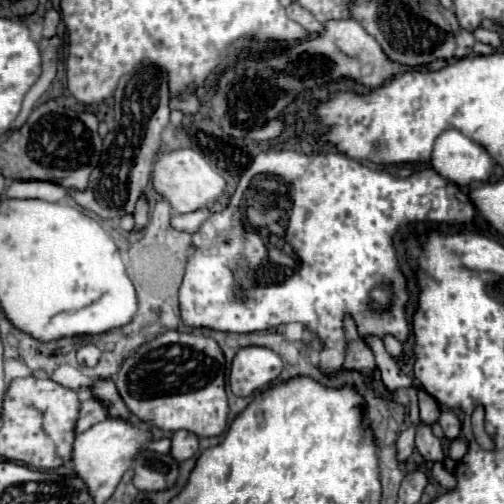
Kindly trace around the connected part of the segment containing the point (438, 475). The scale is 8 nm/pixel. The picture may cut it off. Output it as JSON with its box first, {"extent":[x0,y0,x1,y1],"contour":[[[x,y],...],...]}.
{"extent":[432,464,456,490],"contour":[[[434,464],[434,468],[432,468],[432,478],[434,478],[440,486],[444,486],[446,490],[452,490],[452,488],[456,486],[456,478],[454,478],[452,474],[448,474],[442,464]]]}

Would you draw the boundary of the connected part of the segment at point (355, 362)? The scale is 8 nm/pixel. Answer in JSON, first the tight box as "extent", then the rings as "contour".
{"extent":[344,316,374,380],"contour":[[[352,316],[344,318],[344,334],[346,334],[346,358],[344,358],[344,368],[354,368],[366,374],[366,380],[370,380],[372,368],[374,368],[374,354],[372,350],[360,340],[356,324]]]}

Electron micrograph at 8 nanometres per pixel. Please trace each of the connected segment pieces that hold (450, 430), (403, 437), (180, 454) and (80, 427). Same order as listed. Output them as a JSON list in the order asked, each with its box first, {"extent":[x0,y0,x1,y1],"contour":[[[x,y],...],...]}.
[{"extent":[438,410,460,440],"contour":[[[444,410],[440,420],[438,420],[438,424],[442,426],[446,438],[450,438],[450,440],[458,438],[458,434],[460,434],[460,420],[458,420],[458,416],[452,410]]]},{"extent":[398,426,414,460],"contour":[[[410,426],[406,432],[400,434],[398,438],[398,460],[406,460],[414,452],[414,426]]]},{"extent":[170,430,198,462],"contour":[[[188,430],[174,432],[172,438],[170,438],[170,442],[172,442],[170,456],[174,460],[178,460],[178,462],[188,460],[196,452],[196,448],[198,448],[198,436],[192,434],[192,432],[188,432]]]},{"extent":[76,398,106,434],"contour":[[[90,398],[90,400],[82,402],[80,418],[78,418],[78,422],[76,422],[76,434],[80,434],[80,432],[88,430],[90,426],[98,424],[98,422],[100,422],[100,420],[104,420],[104,418],[106,418],[106,408],[104,408],[98,400]]]}]

